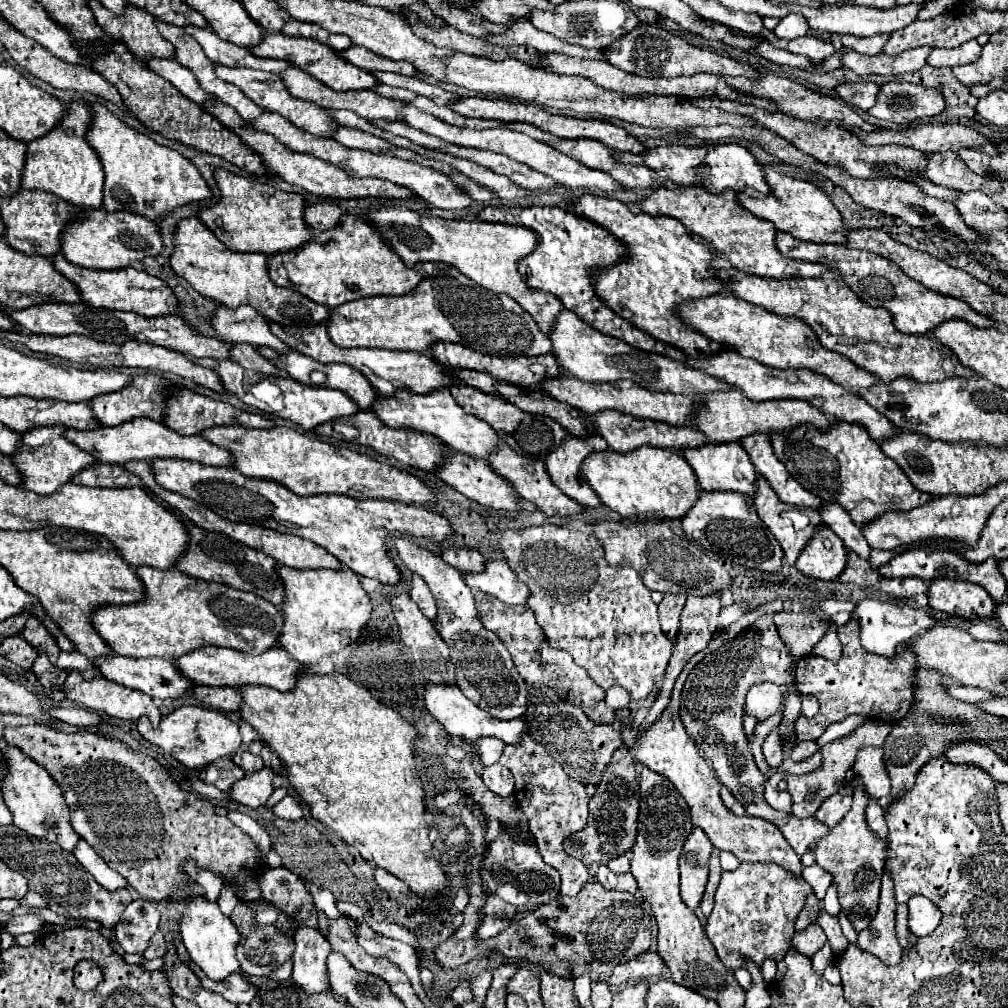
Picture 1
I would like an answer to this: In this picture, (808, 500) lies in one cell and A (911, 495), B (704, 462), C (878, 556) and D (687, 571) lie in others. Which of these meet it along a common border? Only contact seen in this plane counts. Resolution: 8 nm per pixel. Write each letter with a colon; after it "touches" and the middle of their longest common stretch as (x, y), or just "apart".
A: touches (792, 475)
B: touches (749, 458)
C: apart
D: apart

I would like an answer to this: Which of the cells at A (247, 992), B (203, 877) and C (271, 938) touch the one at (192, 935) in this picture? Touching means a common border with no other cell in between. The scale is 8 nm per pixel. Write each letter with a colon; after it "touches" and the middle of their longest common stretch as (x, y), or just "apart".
A: touches (210, 978)
B: touches (207, 899)
C: touches (238, 944)

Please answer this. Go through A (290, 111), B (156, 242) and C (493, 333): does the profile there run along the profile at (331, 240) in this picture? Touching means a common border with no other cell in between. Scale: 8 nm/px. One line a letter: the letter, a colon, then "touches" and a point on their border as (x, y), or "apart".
A: apart
B: apart
C: touches (379, 295)

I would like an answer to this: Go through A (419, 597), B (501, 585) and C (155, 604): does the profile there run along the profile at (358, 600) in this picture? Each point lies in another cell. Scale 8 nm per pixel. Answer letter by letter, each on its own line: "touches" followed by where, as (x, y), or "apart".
A: apart
B: apart
C: touches (282, 626)

